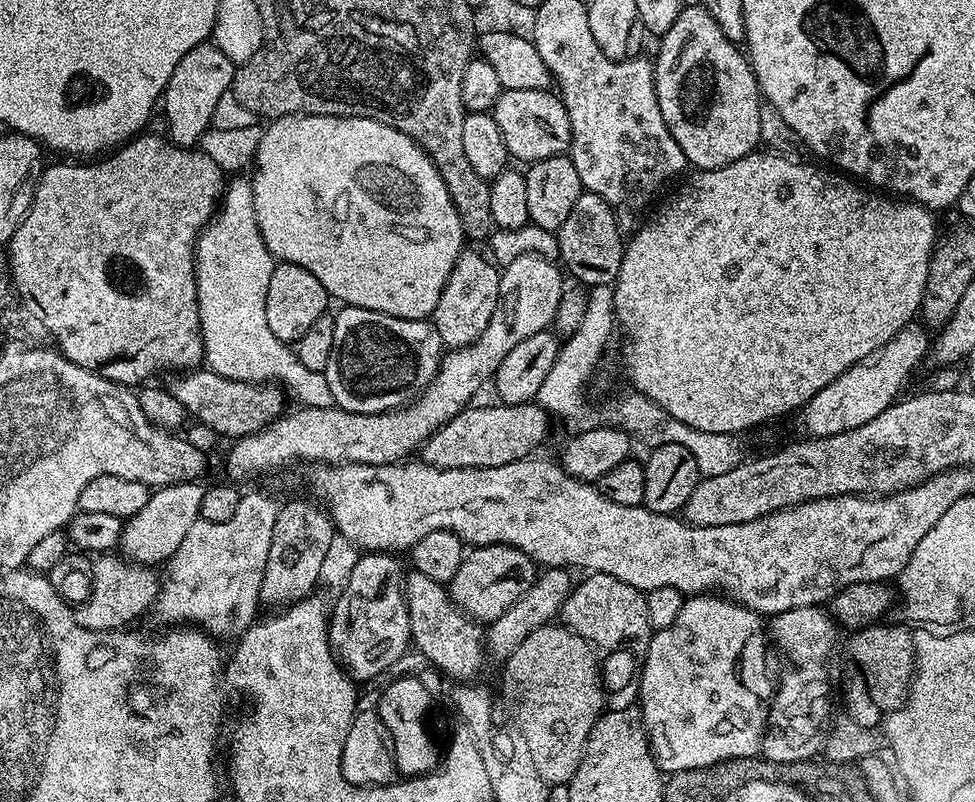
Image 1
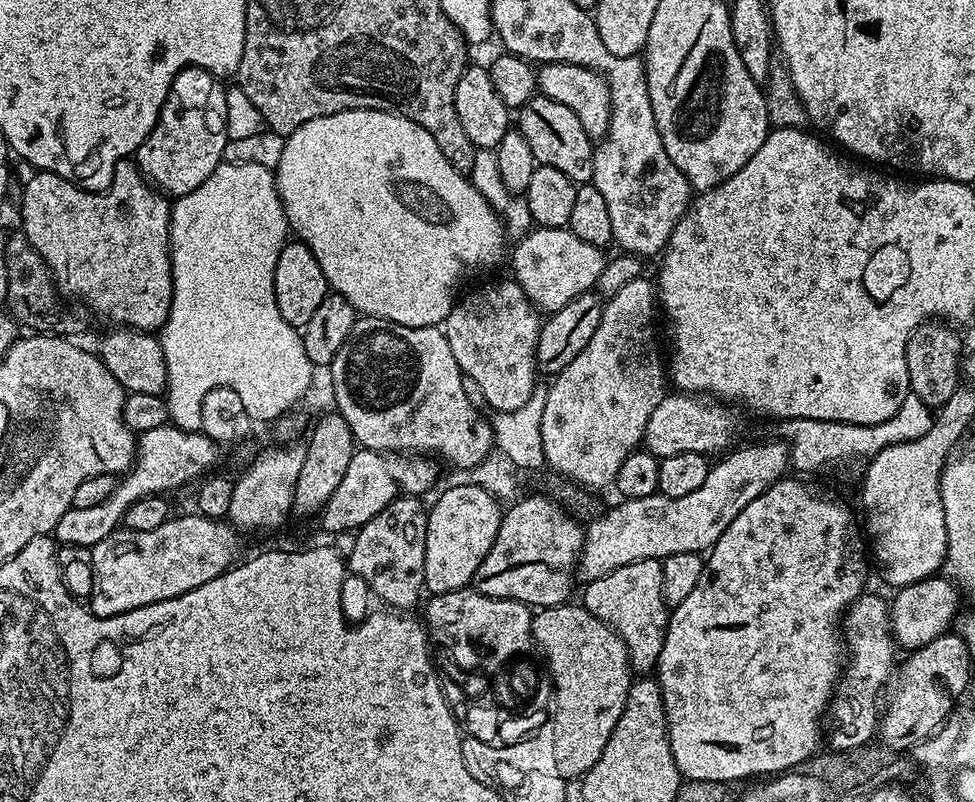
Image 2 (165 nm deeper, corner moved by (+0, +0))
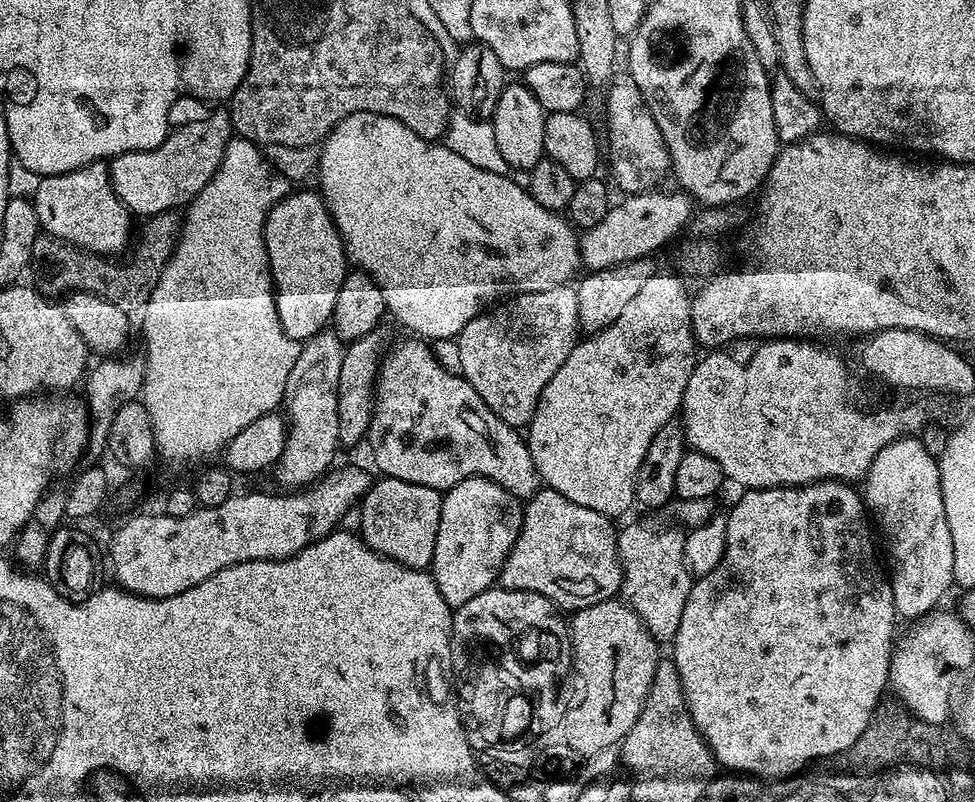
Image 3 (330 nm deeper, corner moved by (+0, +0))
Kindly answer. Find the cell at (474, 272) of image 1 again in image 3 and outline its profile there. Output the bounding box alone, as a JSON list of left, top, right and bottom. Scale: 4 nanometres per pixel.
[456,284,580,428]

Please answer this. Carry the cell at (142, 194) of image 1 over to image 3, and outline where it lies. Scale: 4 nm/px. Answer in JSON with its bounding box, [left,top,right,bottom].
[30,162,134,257]

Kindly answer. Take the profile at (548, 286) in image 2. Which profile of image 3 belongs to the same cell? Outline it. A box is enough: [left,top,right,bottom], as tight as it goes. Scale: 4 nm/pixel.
[580,192,694,271]

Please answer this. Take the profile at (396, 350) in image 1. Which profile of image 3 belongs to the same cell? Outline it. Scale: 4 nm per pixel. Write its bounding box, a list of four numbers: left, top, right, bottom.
[366,338,542,502]

